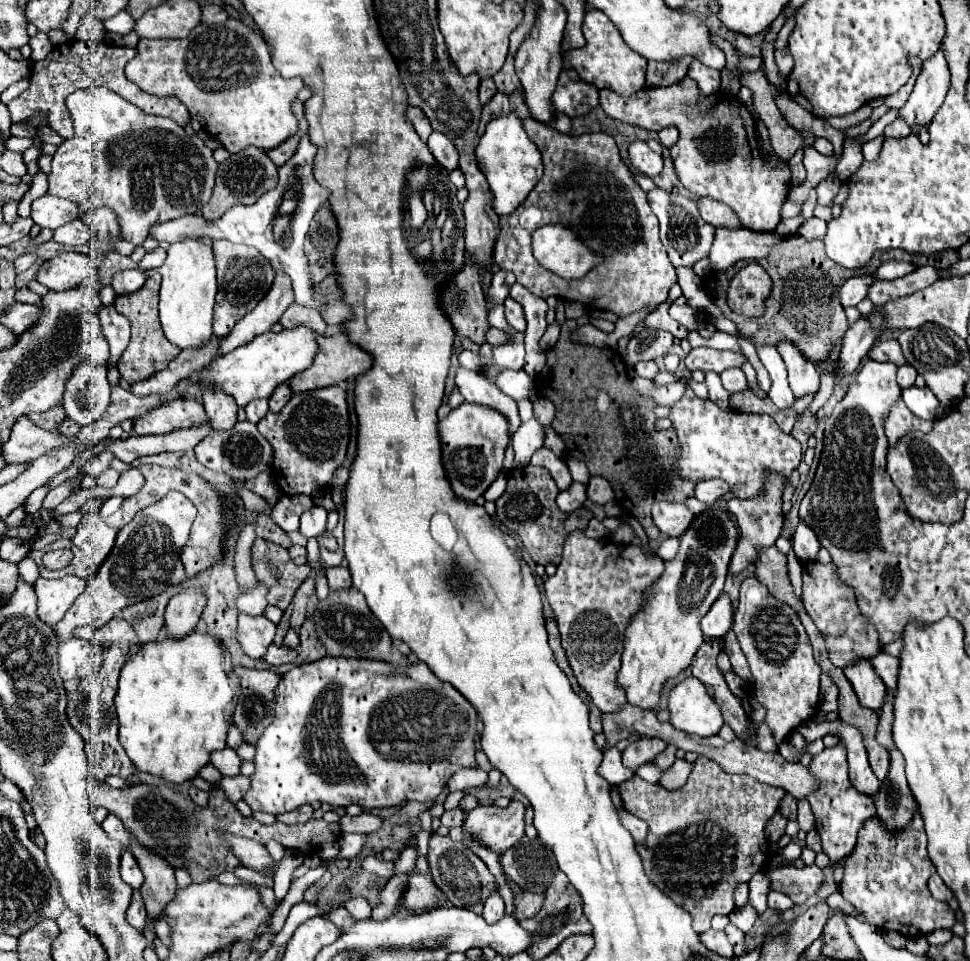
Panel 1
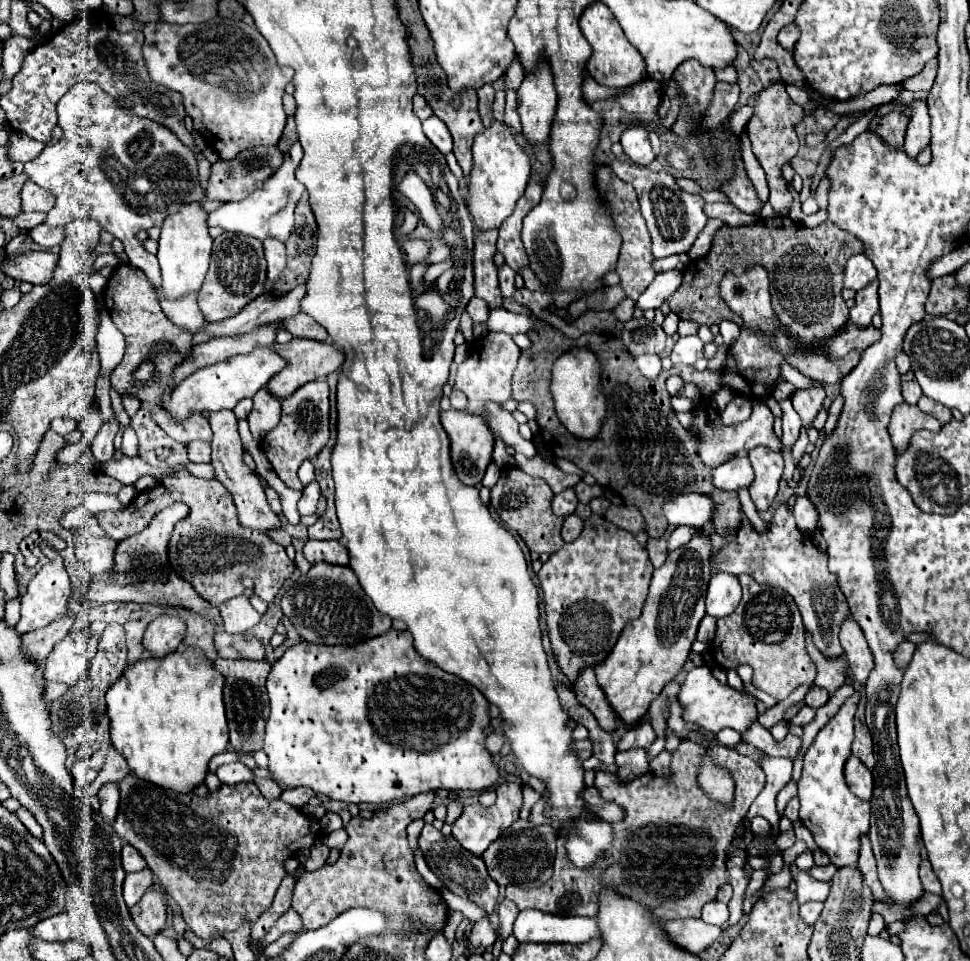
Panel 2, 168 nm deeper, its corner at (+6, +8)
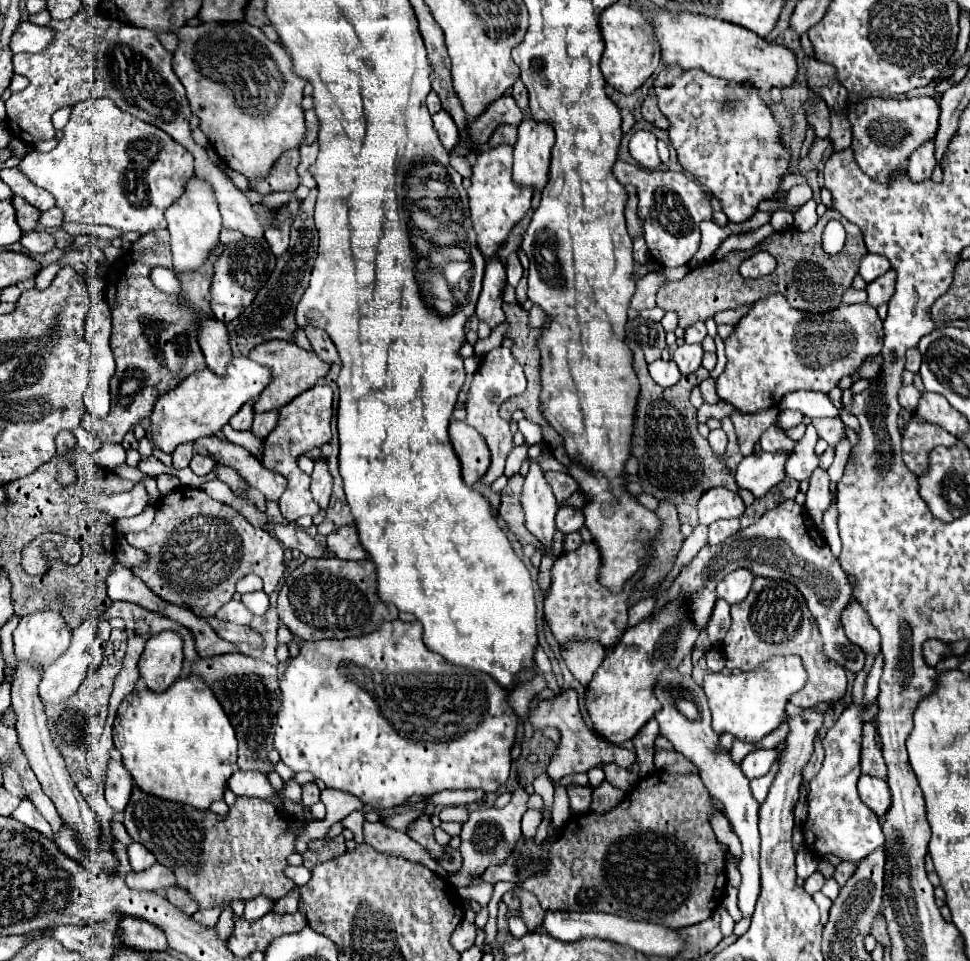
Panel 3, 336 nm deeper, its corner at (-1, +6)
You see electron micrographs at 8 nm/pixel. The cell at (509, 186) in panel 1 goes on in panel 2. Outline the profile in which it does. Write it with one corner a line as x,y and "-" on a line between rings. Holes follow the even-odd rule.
501,122
475,136
473,142
473,168
469,174
469,194
465,196
471,220
477,230
499,228
501,222
513,212
517,200
523,196
531,174
527,152
519,146
517,138

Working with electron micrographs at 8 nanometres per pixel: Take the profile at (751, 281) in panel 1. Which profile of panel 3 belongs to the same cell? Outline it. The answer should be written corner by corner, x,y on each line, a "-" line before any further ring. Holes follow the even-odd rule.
768,294
750,308
724,344
728,362
716,380
716,394
736,410
754,414
796,390
830,392
866,356
880,354
882,320
868,304
842,304
832,312
810,314
790,308
782,294

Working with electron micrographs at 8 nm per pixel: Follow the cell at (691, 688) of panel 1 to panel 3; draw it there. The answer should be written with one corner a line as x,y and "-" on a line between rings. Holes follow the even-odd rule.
798,656
772,658
766,664
766,670
760,672
742,672
736,676
724,676
720,672
708,674
702,682
702,690
712,712
712,728
716,734
730,732
744,742
762,740
784,722
784,706
788,704
788,698
806,684
806,678
806,670

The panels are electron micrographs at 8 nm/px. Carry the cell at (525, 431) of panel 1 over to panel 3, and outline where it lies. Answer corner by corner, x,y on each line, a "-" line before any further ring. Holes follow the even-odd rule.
525,443
512,449
511,453
507,457
504,470
504,475
507,478
510,478
514,474
519,473
523,462
523,457
527,457
527,449
528,447

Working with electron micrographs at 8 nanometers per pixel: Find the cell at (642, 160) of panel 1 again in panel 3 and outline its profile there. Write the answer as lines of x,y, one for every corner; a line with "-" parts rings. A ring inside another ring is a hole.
636,130
630,138
630,156
644,168
658,168
660,158
656,150
656,136
650,130

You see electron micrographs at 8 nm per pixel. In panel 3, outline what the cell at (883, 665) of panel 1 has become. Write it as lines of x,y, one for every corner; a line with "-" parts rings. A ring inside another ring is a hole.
926,640
922,646
922,656
928,666
936,666
944,656
950,656
950,650
940,640

